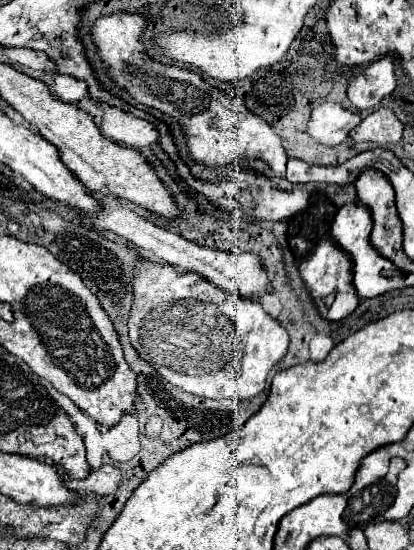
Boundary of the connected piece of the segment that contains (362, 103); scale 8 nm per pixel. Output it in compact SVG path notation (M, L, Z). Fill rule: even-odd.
M382 56L380 60L372 62L362 74L350 80L348 84L348 98L350 102L360 108L368 110L382 102L386 94L396 88L396 70L394 70L394 56Z

